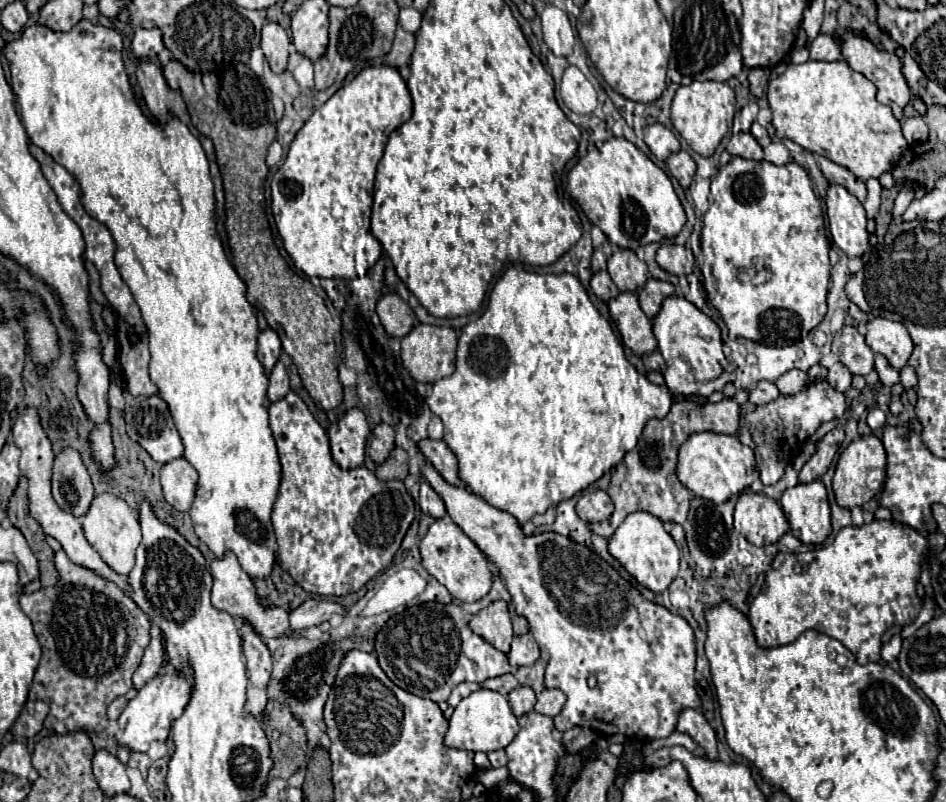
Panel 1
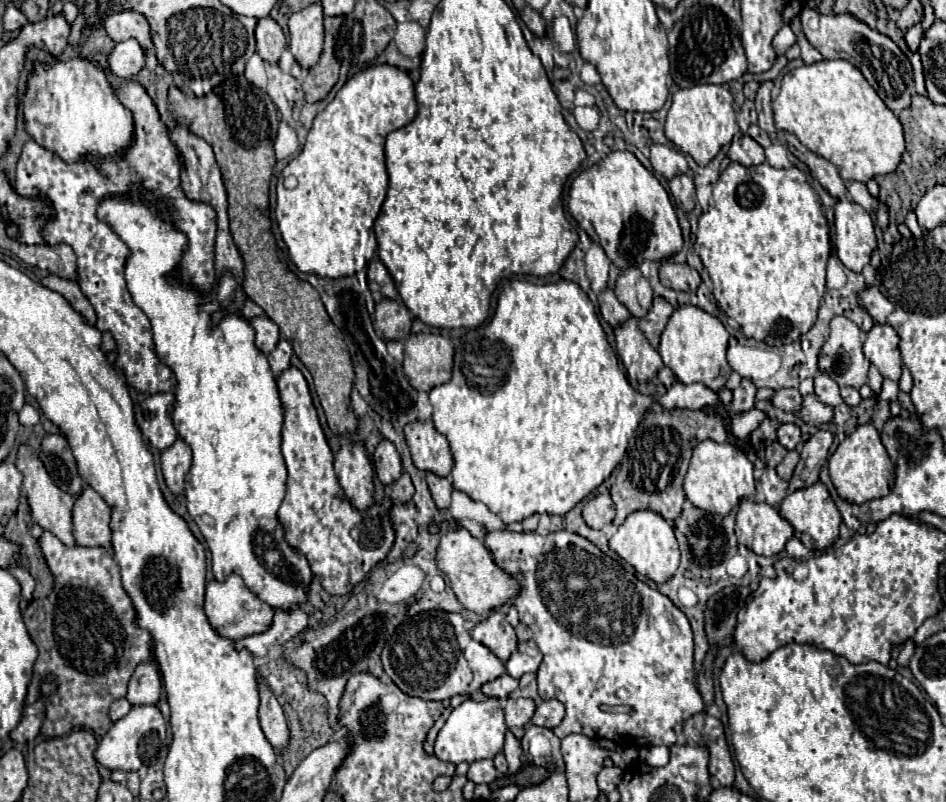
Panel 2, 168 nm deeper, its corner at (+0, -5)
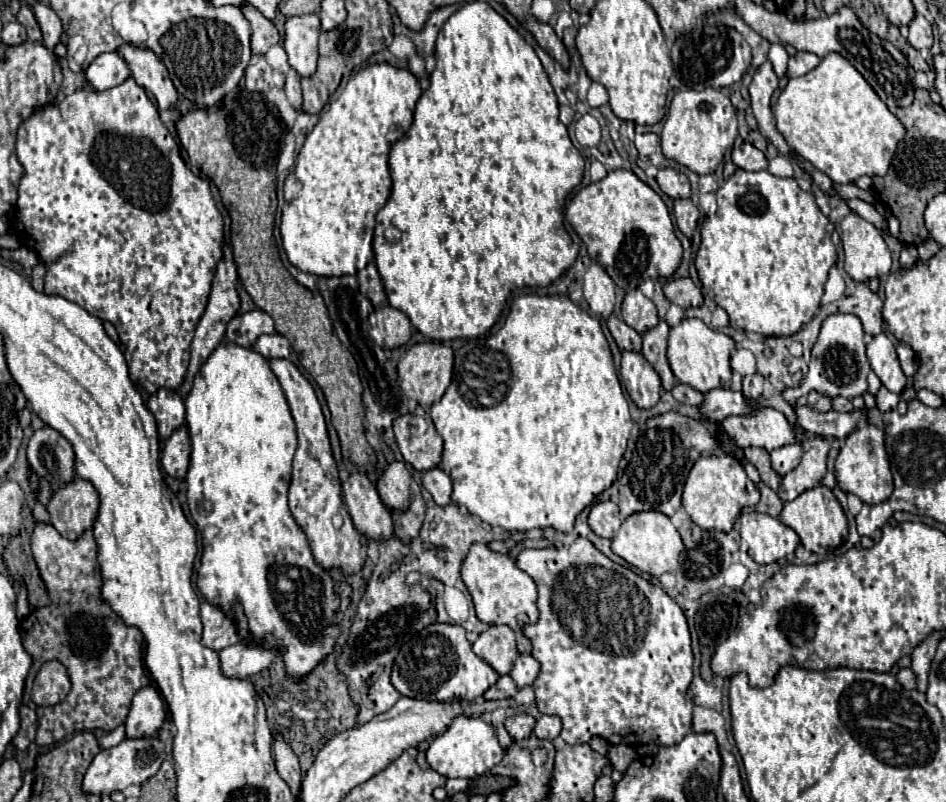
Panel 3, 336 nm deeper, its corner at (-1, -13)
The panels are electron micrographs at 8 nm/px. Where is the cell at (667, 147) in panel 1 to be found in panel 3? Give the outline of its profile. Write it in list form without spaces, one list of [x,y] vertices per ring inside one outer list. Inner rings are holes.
[[[661,168],[657,174],[657,184],[669,198],[689,198],[691,196],[689,178],[675,168]]]

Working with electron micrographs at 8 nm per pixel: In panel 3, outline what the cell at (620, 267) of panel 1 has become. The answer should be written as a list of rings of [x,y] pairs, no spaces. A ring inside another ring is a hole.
[[[639,288],[625,294],[623,304],[621,304],[621,316],[639,334],[657,326],[657,322],[659,322],[655,304]]]

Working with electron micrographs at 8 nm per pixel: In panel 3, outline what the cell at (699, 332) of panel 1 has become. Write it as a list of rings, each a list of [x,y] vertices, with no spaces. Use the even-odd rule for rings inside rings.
[[[685,318],[681,324],[673,326],[669,332],[667,360],[669,360],[671,372],[681,384],[687,384],[697,392],[709,392],[713,388],[729,386],[729,380],[731,380],[729,354],[733,346],[735,344],[727,334],[711,330],[699,318]]]

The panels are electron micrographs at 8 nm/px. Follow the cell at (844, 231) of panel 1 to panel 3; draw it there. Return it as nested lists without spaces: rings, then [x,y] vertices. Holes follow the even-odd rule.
[[[851,212],[841,220],[841,244],[845,250],[845,272],[853,280],[869,282],[871,278],[889,274],[891,270],[891,252],[881,236],[881,232],[867,220],[863,220],[859,214]]]

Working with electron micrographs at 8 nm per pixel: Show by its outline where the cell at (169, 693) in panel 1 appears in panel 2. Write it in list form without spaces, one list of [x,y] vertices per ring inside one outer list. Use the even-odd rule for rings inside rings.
[[[134,706],[122,720],[118,720],[98,744],[94,758],[108,770],[138,772],[142,766],[150,766],[164,758],[168,752],[166,742],[166,722],[156,706]]]

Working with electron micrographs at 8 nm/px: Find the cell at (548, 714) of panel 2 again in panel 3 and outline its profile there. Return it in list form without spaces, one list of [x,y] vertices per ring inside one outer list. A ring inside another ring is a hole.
[[[541,716],[535,724],[535,736],[541,740],[553,740],[561,732],[561,718],[559,716]]]

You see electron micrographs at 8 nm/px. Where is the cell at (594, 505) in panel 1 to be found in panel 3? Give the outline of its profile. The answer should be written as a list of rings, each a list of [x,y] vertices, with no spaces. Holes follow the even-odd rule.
[[[611,500],[593,504],[589,512],[589,526],[597,536],[611,540],[621,526],[617,504],[613,504]]]

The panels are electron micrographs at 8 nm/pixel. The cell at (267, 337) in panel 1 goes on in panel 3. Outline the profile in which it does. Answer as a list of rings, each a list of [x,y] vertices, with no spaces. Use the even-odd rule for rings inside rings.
[[[253,310],[253,312],[237,314],[229,322],[225,340],[235,342],[243,348],[253,348],[253,344],[257,342],[257,338],[261,334],[273,334],[273,332],[275,332],[273,318],[269,314],[265,314],[263,310]]]

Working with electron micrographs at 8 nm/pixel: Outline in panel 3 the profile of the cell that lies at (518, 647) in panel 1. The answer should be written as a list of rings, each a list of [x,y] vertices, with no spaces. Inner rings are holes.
[[[519,654],[513,670],[511,670],[511,678],[515,680],[517,688],[529,686],[535,682],[539,674],[539,662],[531,656],[531,654]]]

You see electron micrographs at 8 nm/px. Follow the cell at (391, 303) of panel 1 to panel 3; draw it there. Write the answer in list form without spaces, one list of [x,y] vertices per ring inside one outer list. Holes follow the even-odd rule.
[[[383,306],[369,316],[369,337],[381,348],[399,348],[411,338],[409,318],[391,306]]]

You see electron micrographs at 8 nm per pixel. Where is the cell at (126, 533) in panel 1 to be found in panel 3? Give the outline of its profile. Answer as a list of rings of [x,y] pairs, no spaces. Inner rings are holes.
[[[75,478],[71,484],[59,488],[53,492],[49,506],[47,506],[49,514],[51,514],[51,524],[55,526],[55,530],[65,536],[67,540],[77,540],[83,536],[83,532],[91,530],[95,520],[97,520],[97,512],[99,512],[99,494],[93,488],[93,484],[89,484],[87,480]]]

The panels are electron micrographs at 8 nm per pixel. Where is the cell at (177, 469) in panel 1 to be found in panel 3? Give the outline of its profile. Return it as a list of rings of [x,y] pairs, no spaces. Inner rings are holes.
[[[181,426],[179,430],[175,430],[163,448],[163,456],[161,456],[161,464],[163,470],[177,480],[183,480],[189,468],[189,458],[191,458],[191,444],[189,444],[189,434],[187,428]]]

